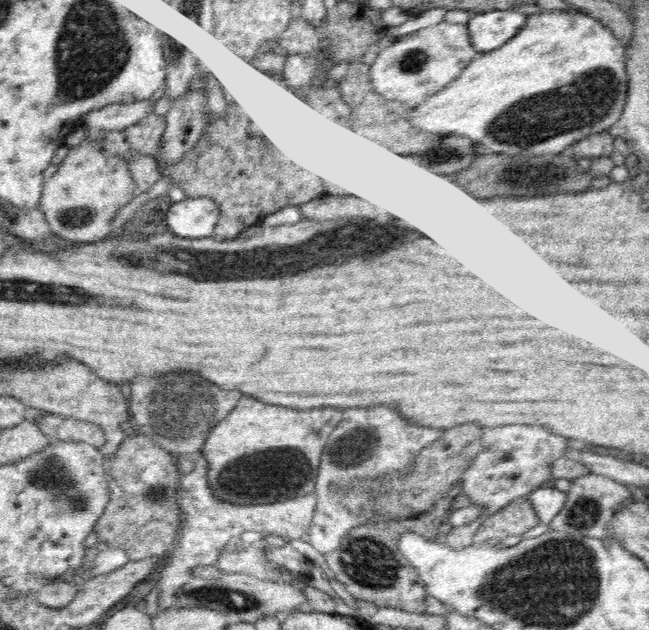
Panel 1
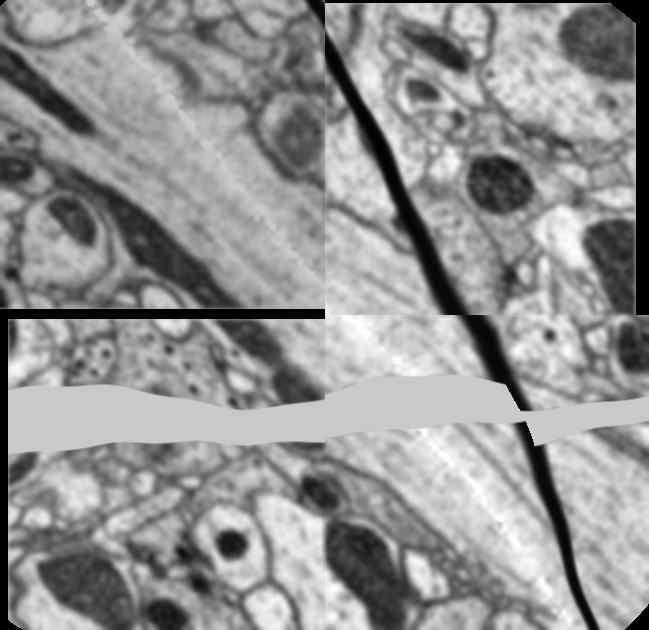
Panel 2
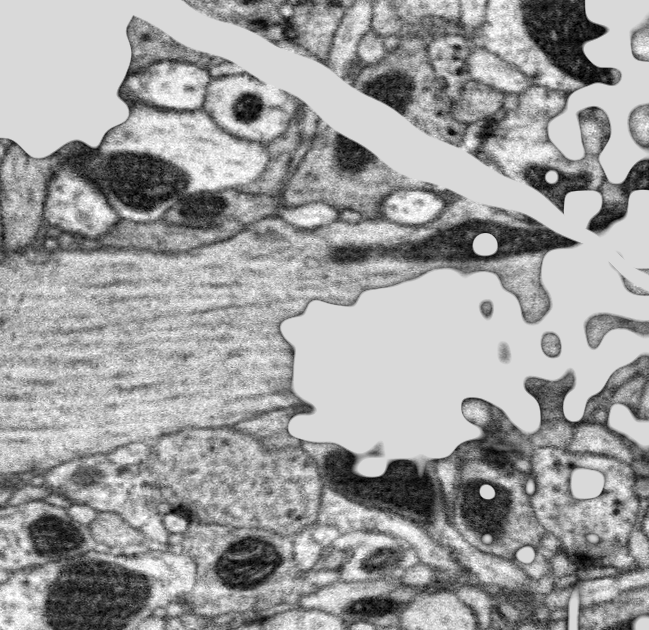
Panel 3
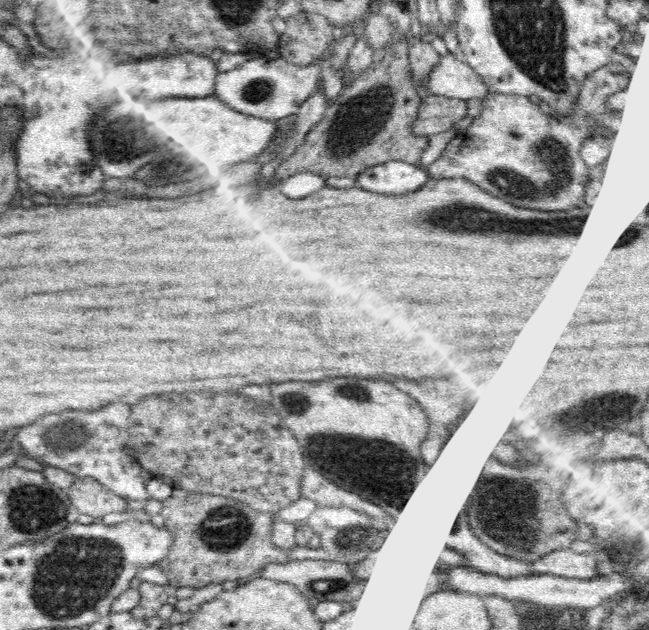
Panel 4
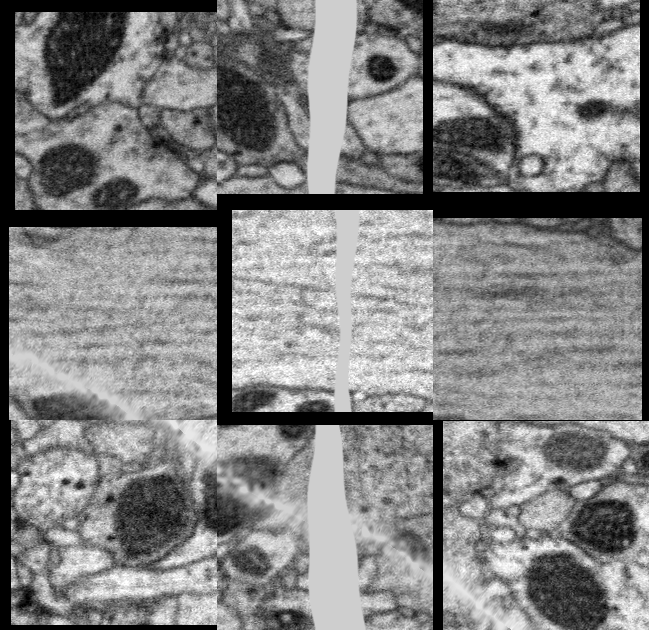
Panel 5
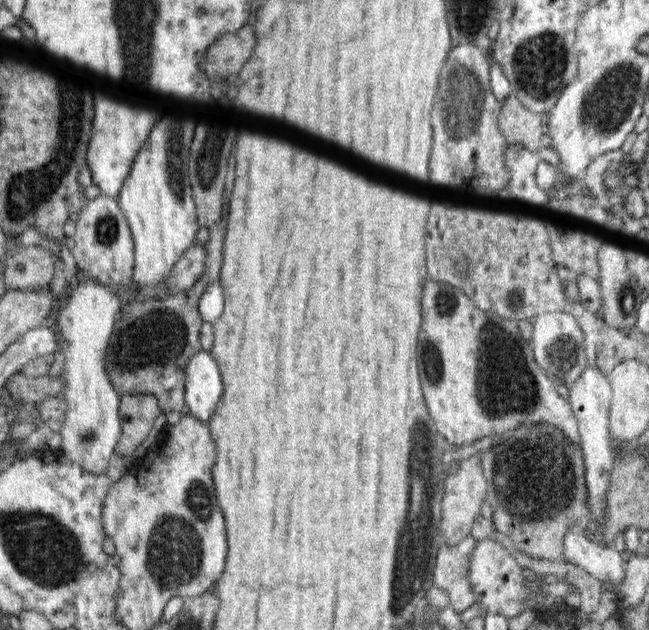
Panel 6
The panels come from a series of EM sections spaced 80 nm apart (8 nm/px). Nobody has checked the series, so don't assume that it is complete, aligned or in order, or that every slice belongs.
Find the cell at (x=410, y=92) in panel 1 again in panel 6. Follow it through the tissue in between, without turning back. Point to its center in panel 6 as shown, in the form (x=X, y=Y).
(x=104, y=245)

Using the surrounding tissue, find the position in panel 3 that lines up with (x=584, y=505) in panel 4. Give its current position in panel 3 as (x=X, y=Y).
(x=559, y=516)

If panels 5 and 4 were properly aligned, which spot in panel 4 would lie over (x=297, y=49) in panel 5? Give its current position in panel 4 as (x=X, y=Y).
(x=307, y=74)

